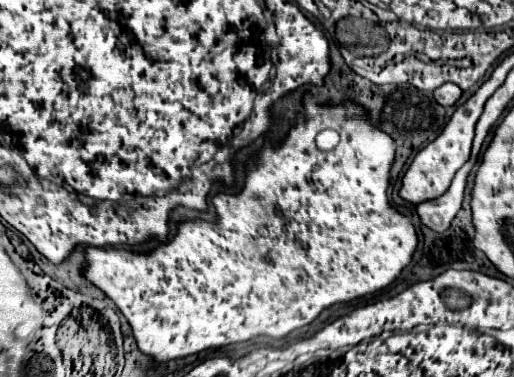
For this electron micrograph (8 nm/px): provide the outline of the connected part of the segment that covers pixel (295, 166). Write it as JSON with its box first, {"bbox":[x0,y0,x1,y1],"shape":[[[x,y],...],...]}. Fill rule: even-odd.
{"bbox":[84,95,418,361],"shape":[[[304,95],[300,105],[304,109],[304,123],[296,123],[290,129],[286,141],[278,149],[274,149],[272,143],[266,143],[266,147],[260,151],[258,159],[248,163],[248,175],[246,175],[246,185],[244,185],[242,193],[238,193],[238,195],[220,193],[214,199],[216,211],[220,217],[218,223],[206,223],[206,221],[182,223],[182,225],[178,225],[178,235],[172,241],[160,243],[150,253],[132,253],[132,251],[112,249],[112,247],[88,247],[86,249],[86,259],[88,259],[88,267],[84,273],[86,279],[90,279],[98,289],[102,289],[118,305],[122,315],[128,319],[128,323],[132,327],[132,335],[142,353],[152,355],[156,361],[170,361],[170,359],[186,357],[192,353],[200,353],[210,347],[242,343],[242,341],[254,339],[258,335],[282,339],[290,331],[314,321],[322,309],[326,309],[334,303],[352,301],[356,297],[362,297],[362,295],[368,295],[368,293],[388,287],[400,275],[400,271],[410,263],[412,253],[416,251],[416,245],[418,245],[416,231],[408,219],[404,219],[398,211],[392,209],[392,205],[388,203],[388,197],[386,197],[388,173],[390,173],[390,167],[394,161],[394,151],[396,151],[392,137],[386,135],[384,131],[372,127],[366,119],[366,111],[360,105],[356,105],[354,101],[348,101],[338,107],[322,107],[310,95]],[[322,129],[336,129],[340,133],[340,143],[336,145],[336,149],[320,151],[316,147],[316,135]]]}

